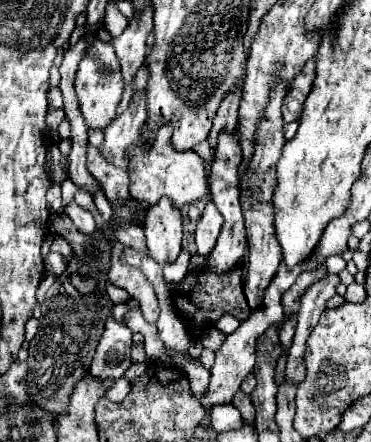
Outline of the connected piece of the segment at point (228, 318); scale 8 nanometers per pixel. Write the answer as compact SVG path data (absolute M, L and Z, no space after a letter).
M223 314L221 320L217 320L215 328L221 328L221 326L223 326L223 332L225 332L225 334L233 334L233 332L239 328L239 320L233 318L231 314Z

